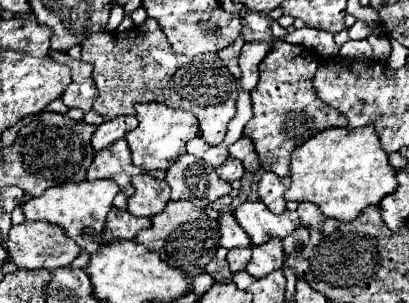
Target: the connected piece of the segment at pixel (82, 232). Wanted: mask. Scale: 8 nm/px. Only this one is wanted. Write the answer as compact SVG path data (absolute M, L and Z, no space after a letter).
M96 180L96 182L70 182L62 186L48 188L42 196L30 198L24 204L24 216L26 220L44 220L50 224L60 226L68 238L72 238L84 252L96 254L100 252L100 246L104 244L102 232L106 222L106 212L112 208L114 196L120 192L118 184L114 180Z

